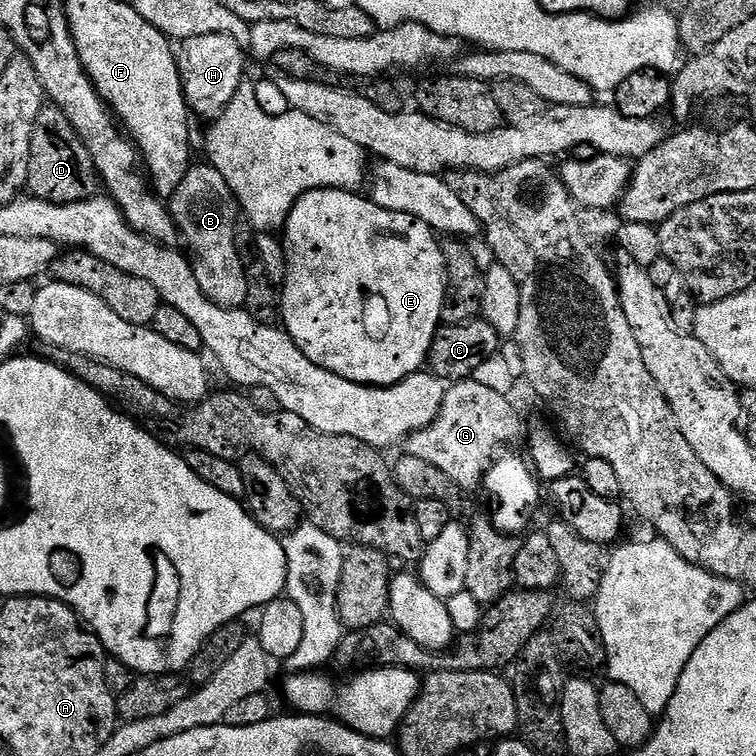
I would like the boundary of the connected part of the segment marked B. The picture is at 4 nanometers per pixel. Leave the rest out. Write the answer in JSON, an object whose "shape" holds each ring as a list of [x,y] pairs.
{"shape":[[[207,162],[193,163],[182,182],[178,182],[178,190],[174,190],[170,198],[170,211],[183,243],[192,247],[190,256],[205,294],[223,308],[244,308],[250,300],[247,292],[246,260],[240,257],[240,248],[236,245],[236,219],[241,219],[242,209],[236,202],[236,195],[230,190],[228,180],[222,178],[222,174],[218,174],[218,170]]]}

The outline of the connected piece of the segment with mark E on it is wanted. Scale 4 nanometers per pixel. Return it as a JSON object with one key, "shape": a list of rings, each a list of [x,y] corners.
{"shape":[[[315,188],[304,192],[298,198],[298,202],[290,210],[288,220],[282,229],[282,243],[288,273],[282,285],[282,295],[279,297],[278,304],[282,309],[284,331],[296,343],[298,350],[302,350],[302,354],[306,354],[306,358],[310,358],[310,362],[314,362],[355,384],[387,386],[396,384],[407,376],[413,376],[415,372],[421,371],[428,363],[428,351],[434,342],[436,332],[442,326],[444,314],[444,294],[446,291],[444,259],[437,233],[433,232],[430,226],[426,226],[426,222],[422,222],[410,214],[398,214],[394,210],[386,210],[375,204],[367,195],[360,195],[364,194],[357,194],[355,191],[343,188]]]}

